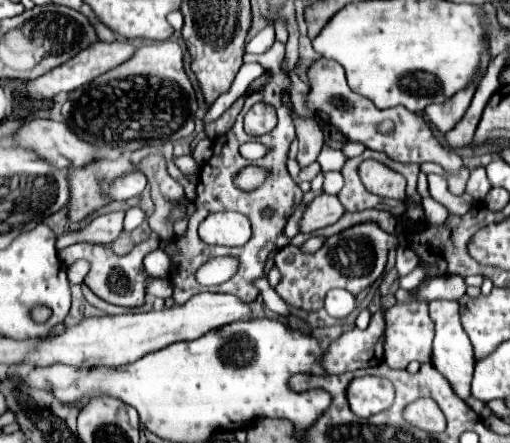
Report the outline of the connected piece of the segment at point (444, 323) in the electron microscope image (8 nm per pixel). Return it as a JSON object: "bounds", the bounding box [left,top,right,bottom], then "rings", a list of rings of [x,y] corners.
{"bounds":[429,301,475,399],"rings":[[[431,301],[429,303],[429,315],[435,323],[435,341],[433,341],[433,367],[451,383],[451,389],[457,397],[465,399],[469,397],[469,385],[473,379],[473,367],[475,367],[475,355],[473,345],[469,337],[465,335],[461,321],[459,321],[459,303],[457,301]]]}

